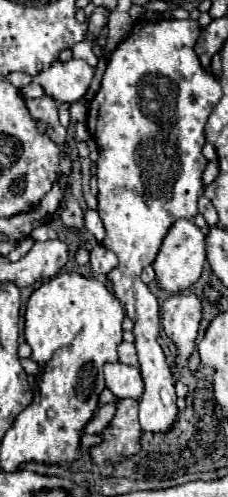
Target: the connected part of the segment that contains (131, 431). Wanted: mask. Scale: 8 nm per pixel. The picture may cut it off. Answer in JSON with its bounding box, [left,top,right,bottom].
[89,388,141,466]

